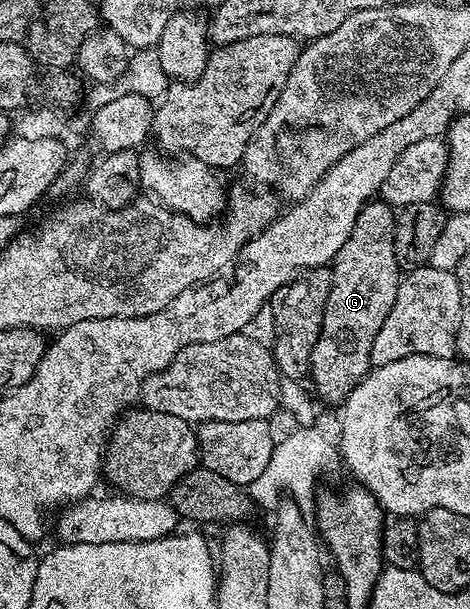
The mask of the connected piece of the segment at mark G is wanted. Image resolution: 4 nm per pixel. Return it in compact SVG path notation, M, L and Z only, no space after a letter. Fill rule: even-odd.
M371 201L360 209L356 217L356 225L352 225L352 233L348 233L348 241L336 253L329 272L330 291L326 294L324 317L320 325L320 337L316 341L316 349L312 349L308 379L314 382L312 391L326 403L341 405L352 393L352 389L361 383L372 370L372 341L376 341L376 333L380 333L380 325L384 325L384 317L392 309L396 301L396 293L402 284L403 268L396 261L394 248L394 221L396 211L385 201Z

